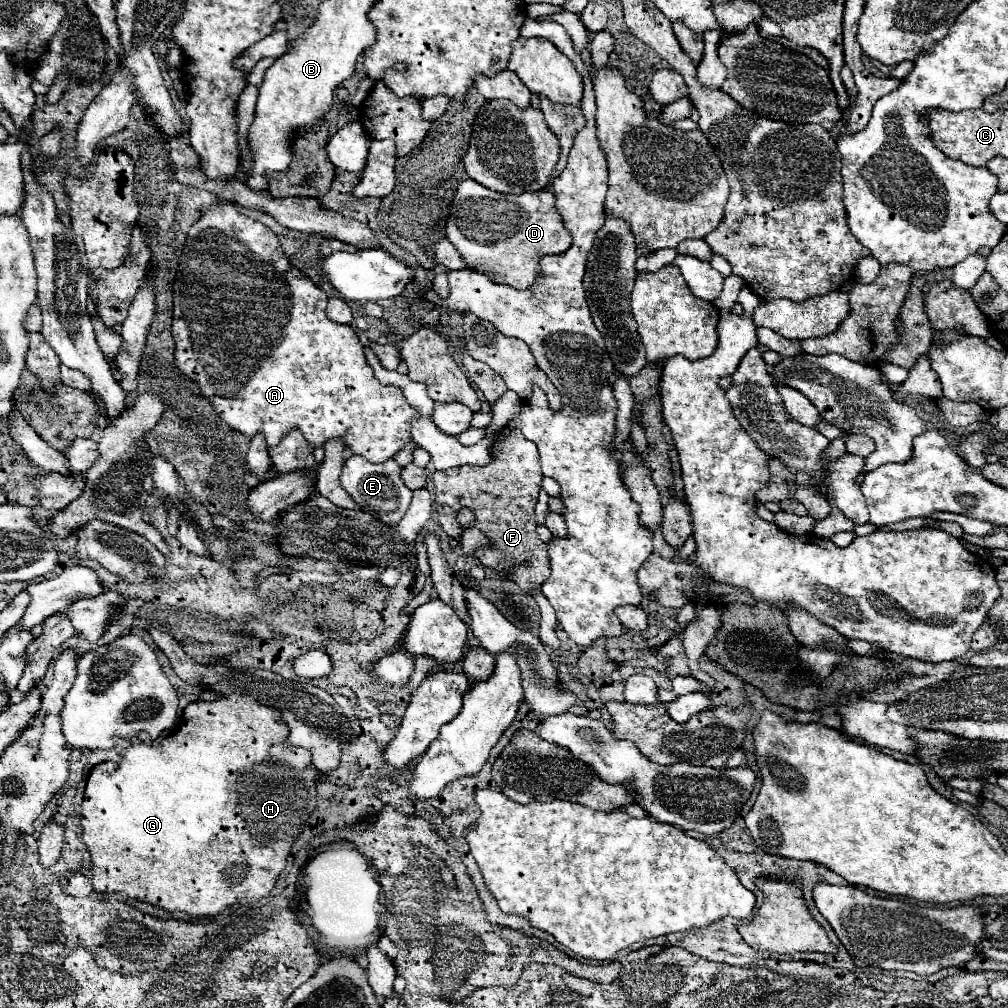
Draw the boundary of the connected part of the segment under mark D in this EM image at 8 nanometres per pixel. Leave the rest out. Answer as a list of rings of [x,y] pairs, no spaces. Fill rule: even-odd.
[[[462,180],[454,192],[452,208],[450,208],[450,218],[448,224],[444,226],[446,238],[456,246],[460,256],[466,260],[468,268],[486,274],[492,282],[496,284],[508,284],[514,288],[530,288],[534,278],[538,276],[538,260],[544,254],[562,254],[570,248],[572,238],[568,236],[560,214],[556,212],[554,206],[554,194],[548,190],[538,190],[538,192],[524,192],[520,196],[510,196],[510,194],[496,194],[474,180]]]

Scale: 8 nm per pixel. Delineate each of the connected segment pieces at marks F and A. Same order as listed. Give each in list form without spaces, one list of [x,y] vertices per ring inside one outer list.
[[[518,430],[508,434],[500,444],[496,444],[492,454],[492,464],[488,466],[464,466],[456,476],[446,476],[442,472],[434,472],[434,502],[438,512],[438,522],[442,530],[458,538],[460,528],[456,528],[456,512],[466,506],[476,512],[476,528],[482,530],[490,540],[492,548],[478,550],[476,556],[488,568],[498,572],[510,572],[510,578],[524,590],[530,592],[536,584],[544,584],[550,575],[548,546],[536,534],[534,506],[538,500],[538,492],[542,488],[542,468],[540,456],[536,452],[536,444],[526,440]]]
[[[216,198],[212,204],[202,206],[200,220],[194,222],[194,226],[188,232],[184,252],[182,252],[180,264],[178,264],[178,274],[174,280],[174,294],[172,294],[174,296],[172,336],[176,342],[176,354],[174,354],[176,366],[180,368],[180,372],[184,376],[188,376],[192,382],[198,384],[200,394],[204,394],[210,400],[212,408],[216,408],[216,414],[222,422],[226,422],[232,430],[238,430],[246,438],[262,434],[266,438],[268,448],[276,448],[290,430],[300,430],[304,434],[306,442],[310,444],[310,448],[324,448],[324,444],[328,440],[338,438],[338,440],[344,440],[346,448],[350,448],[352,454],[366,456],[368,460],[372,460],[376,464],[390,460],[398,450],[402,450],[412,440],[410,424],[414,418],[420,418],[420,412],[416,412],[416,408],[410,408],[410,404],[404,398],[404,394],[400,392],[400,388],[382,386],[378,382],[370,364],[366,362],[366,356],[364,356],[364,350],[362,350],[362,344],[360,344],[356,332],[350,326],[336,324],[326,318],[328,294],[324,290],[320,290],[304,272],[300,272],[298,268],[294,268],[288,262],[288,258],[278,242],[278,236],[270,228],[266,228],[262,222],[256,222],[256,220],[240,214],[234,204],[236,204],[234,200]]]

